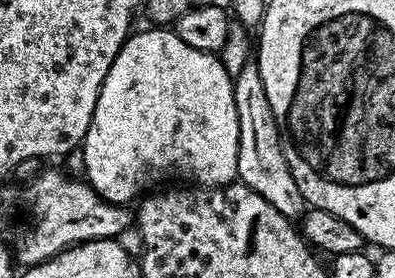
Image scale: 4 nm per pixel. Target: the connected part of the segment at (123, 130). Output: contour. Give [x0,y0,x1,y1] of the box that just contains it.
[81,29,240,204]

